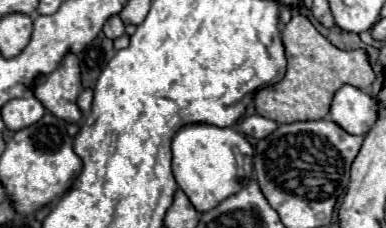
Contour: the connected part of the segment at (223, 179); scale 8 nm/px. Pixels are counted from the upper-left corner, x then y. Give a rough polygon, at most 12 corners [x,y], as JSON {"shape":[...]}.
{"shape":[[187,124],[173,176],[199,212],[251,180],[253,148],[233,128]]}

